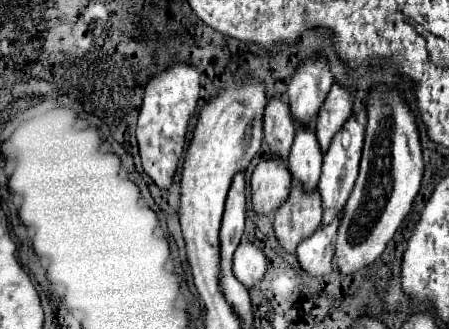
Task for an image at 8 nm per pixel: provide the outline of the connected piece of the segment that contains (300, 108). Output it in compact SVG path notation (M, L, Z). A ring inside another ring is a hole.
M325 59L303 61L289 83L289 109L297 125L311 125L319 113L319 105L327 99L333 85Z

